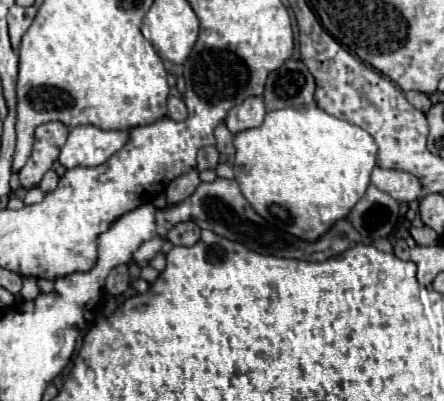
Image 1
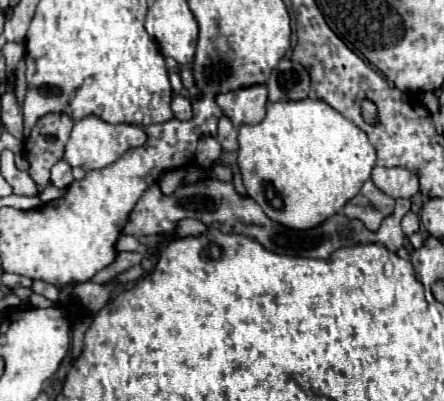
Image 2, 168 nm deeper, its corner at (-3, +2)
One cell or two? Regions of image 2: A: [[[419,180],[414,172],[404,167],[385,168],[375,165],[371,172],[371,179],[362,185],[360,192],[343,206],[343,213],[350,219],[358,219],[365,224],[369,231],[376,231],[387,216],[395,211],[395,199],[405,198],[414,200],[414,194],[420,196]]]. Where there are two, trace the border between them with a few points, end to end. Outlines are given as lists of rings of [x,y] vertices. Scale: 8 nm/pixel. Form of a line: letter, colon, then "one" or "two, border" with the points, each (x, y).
A: two, border (371, 178), (371, 181), (379, 189), (395, 198)

